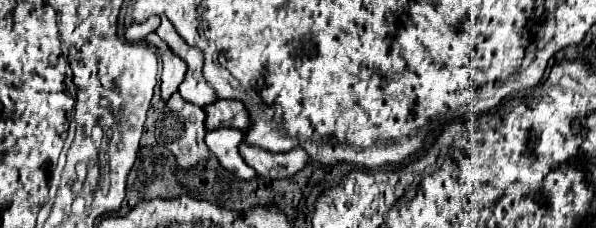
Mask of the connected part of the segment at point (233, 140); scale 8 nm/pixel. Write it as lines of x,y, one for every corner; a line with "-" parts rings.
233,128
211,130
205,136
205,144
215,154
215,158
221,162
221,166
225,166
237,178
251,180
251,178
255,178
255,170
249,168
237,152
237,146
241,144
241,140
243,140
243,132
233,130

